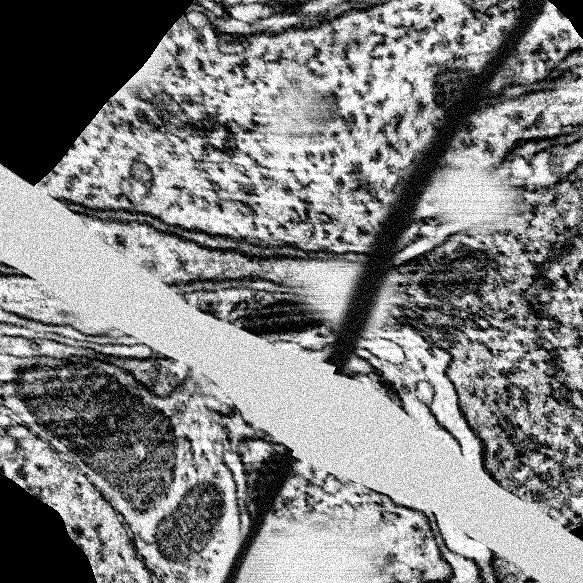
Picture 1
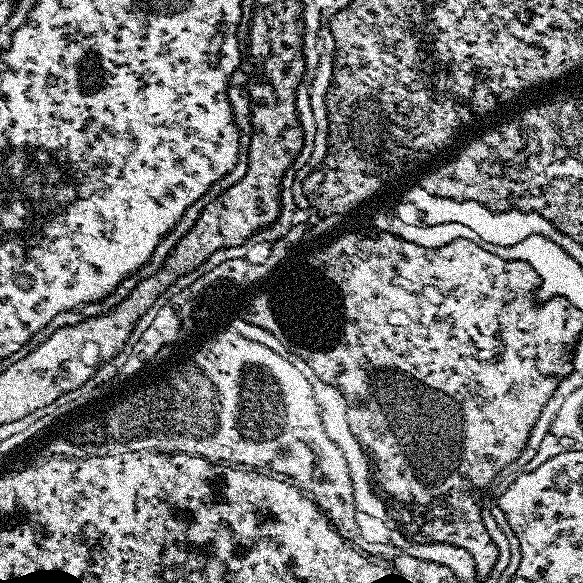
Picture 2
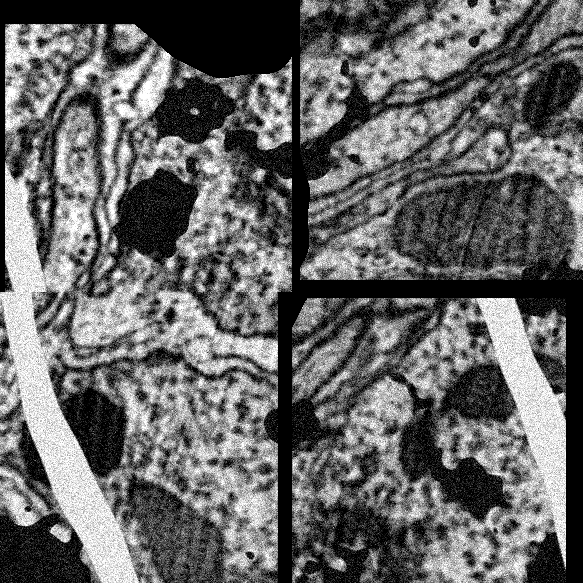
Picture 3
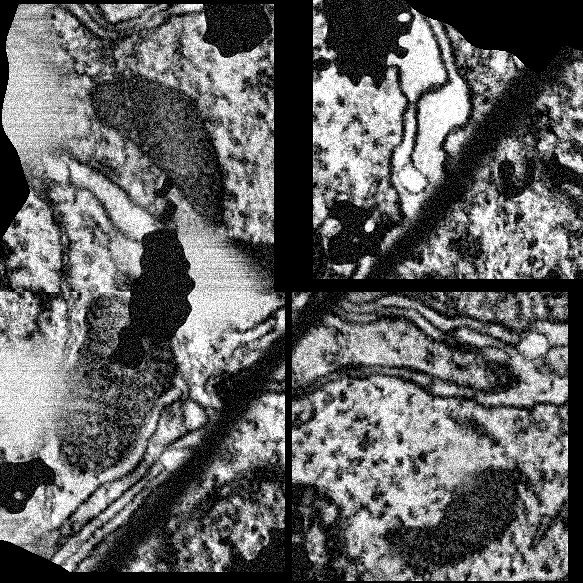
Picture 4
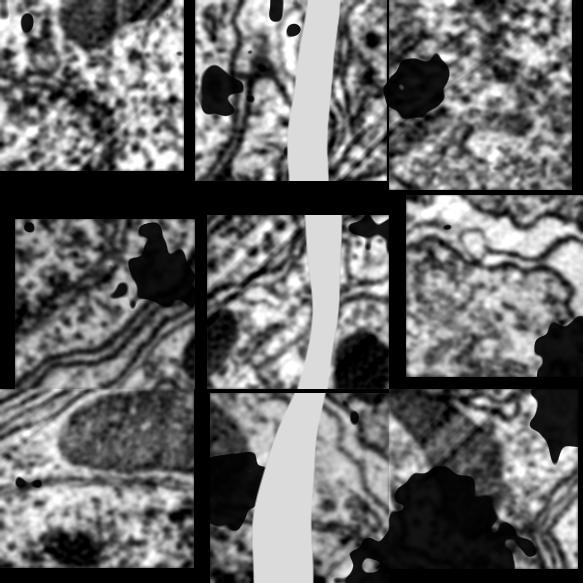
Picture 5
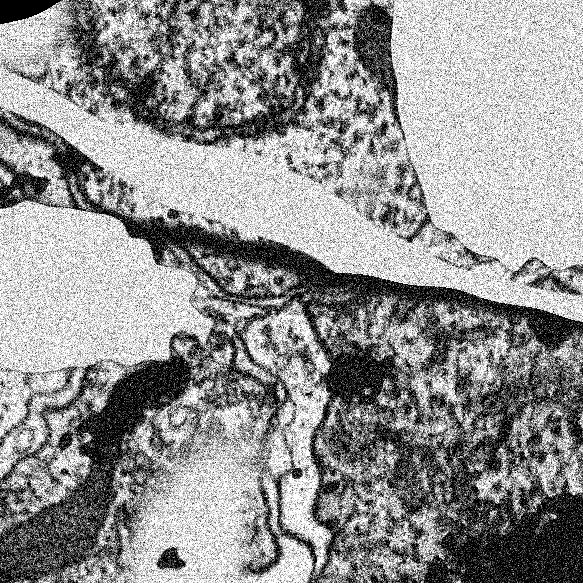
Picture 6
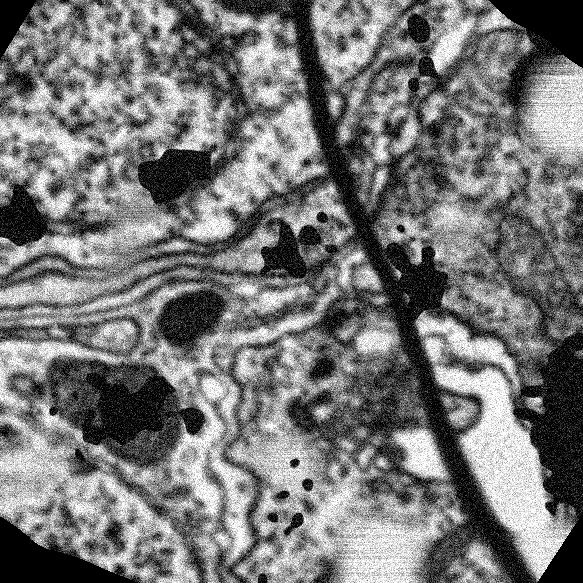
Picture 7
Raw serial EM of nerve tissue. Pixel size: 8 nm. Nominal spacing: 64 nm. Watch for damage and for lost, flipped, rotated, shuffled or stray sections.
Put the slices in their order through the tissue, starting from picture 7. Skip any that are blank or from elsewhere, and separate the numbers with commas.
7, 6, 5, 4, 3, 2, 1

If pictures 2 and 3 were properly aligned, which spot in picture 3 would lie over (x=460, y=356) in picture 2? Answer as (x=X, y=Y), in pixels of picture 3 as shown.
(x=224, y=485)

